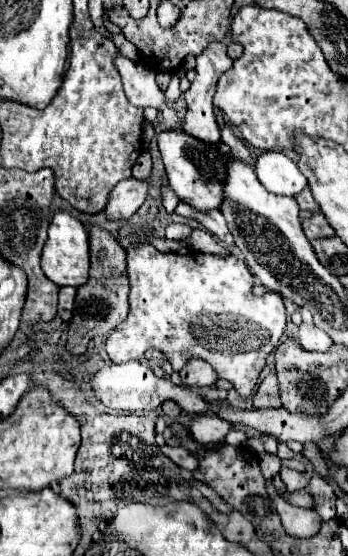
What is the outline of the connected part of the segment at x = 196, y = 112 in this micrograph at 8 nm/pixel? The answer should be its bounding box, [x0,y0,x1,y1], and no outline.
[183,40,233,144]

